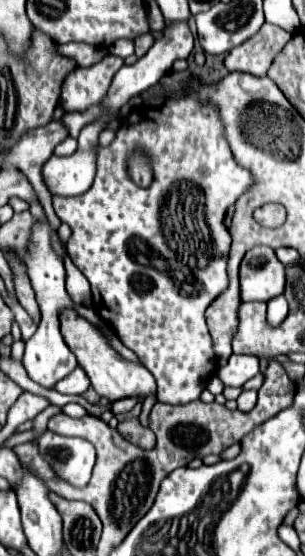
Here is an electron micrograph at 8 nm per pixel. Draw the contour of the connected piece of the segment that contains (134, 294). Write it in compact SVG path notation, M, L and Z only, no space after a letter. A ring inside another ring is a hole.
M190 70L162 77L161 84L168 91L166 104L160 108L134 108L116 132L116 140L106 148L98 148L96 180L86 194L70 198L54 196L56 216L72 228L66 244L68 254L90 282L96 314L114 328L120 342L152 372L158 382L158 402L166 404L198 400L204 382L218 368L204 310L228 288L226 258L232 240L224 226L224 214L254 184L254 176L238 166L230 146L226 146L224 124L216 106L200 102L196 94L184 92L188 84L186 76L192 76ZM134 150L142 150L150 160L154 178L150 188L136 186L126 172L126 160Z

